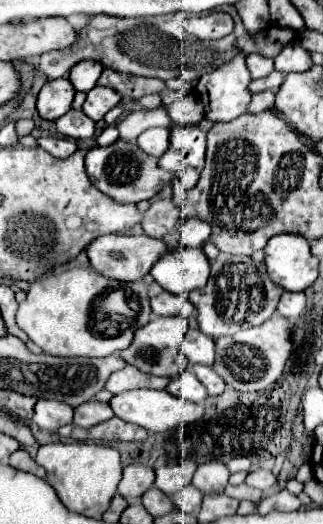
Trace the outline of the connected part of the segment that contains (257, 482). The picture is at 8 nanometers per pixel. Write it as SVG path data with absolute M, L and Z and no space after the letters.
M252 470L248 476L246 476L246 484L252 486L252 488L258 488L258 490L268 490L276 484L276 476L268 470Z

